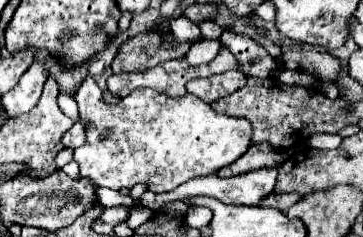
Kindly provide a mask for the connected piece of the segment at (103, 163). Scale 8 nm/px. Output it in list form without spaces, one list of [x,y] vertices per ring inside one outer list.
[[[86,79],[74,99],[82,123],[86,123],[86,143],[74,149],[80,177],[114,191],[146,183],[152,193],[168,193],[194,177],[214,175],[250,147],[250,123],[246,119],[218,115],[190,93],[174,99],[154,89],[136,89],[112,105],[104,101],[98,85]]]

